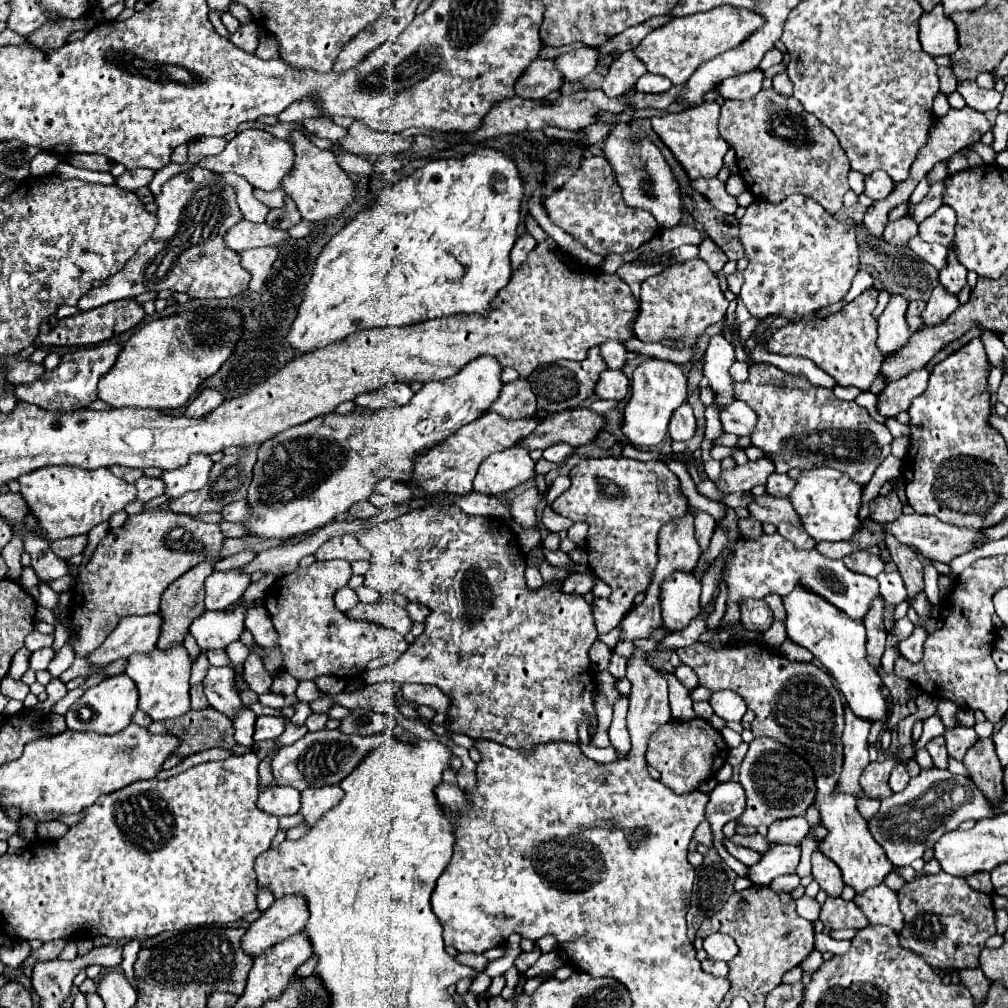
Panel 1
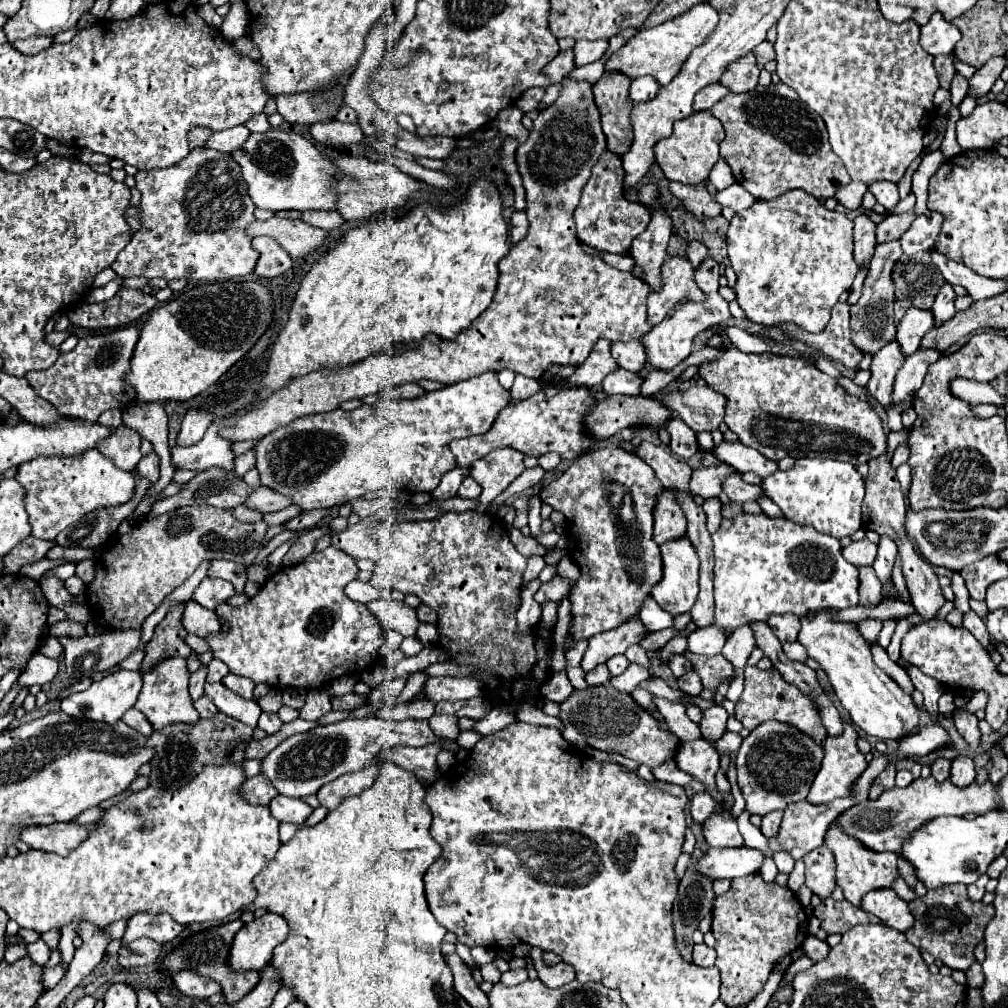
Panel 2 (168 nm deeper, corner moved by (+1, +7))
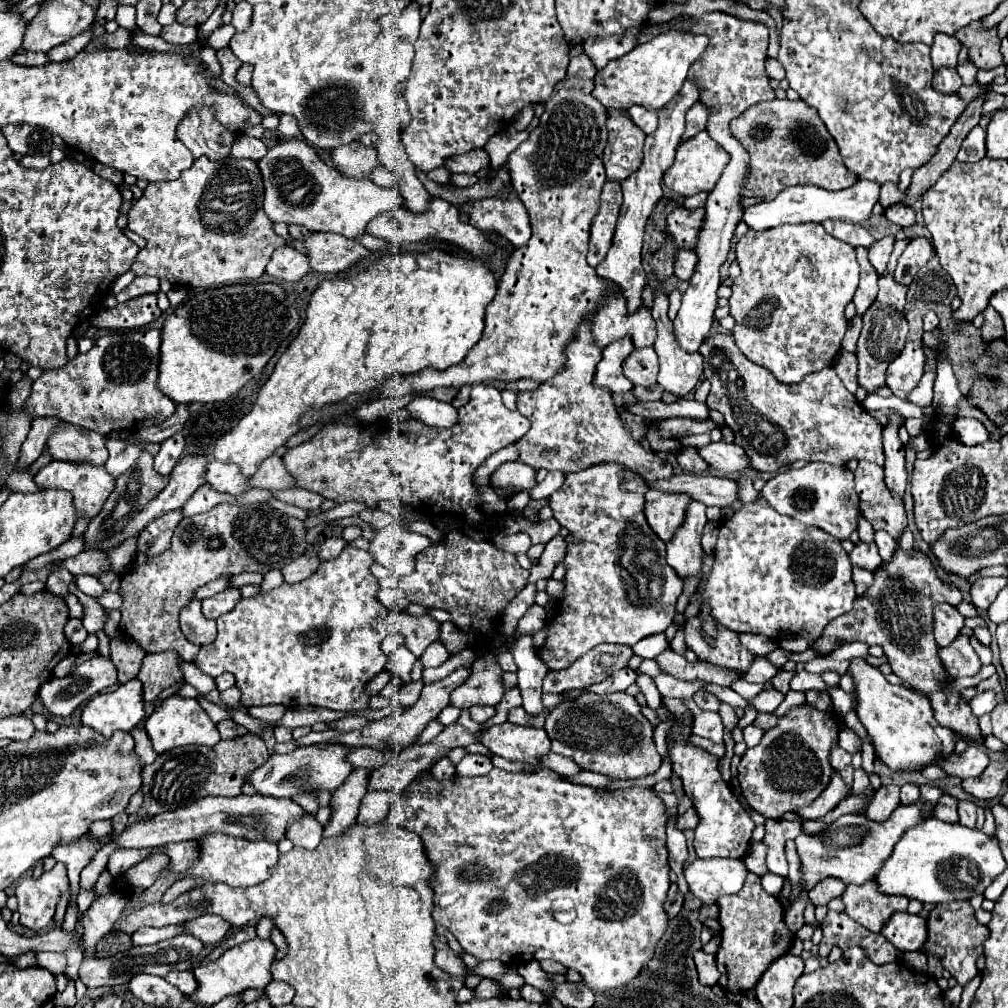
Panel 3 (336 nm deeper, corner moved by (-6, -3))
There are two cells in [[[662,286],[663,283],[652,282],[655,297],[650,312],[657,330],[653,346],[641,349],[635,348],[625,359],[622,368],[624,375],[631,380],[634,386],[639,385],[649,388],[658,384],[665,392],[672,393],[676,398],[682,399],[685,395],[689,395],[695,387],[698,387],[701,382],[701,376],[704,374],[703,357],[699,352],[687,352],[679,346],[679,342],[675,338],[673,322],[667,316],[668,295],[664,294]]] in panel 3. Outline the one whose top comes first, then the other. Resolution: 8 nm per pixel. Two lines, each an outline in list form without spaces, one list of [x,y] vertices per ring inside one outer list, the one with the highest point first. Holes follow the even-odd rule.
[[[652,282],[652,289],[655,291],[654,305],[650,310],[651,315],[655,321],[657,335],[653,343],[653,349],[658,355],[658,380],[665,392],[672,393],[676,398],[682,399],[685,395],[689,395],[695,387],[701,382],[701,376],[704,374],[703,357],[699,352],[687,352],[679,346],[677,338],[675,338],[675,330],[673,322],[669,320],[668,313],[668,295],[662,291],[663,283]]]
[[[653,347],[635,348],[622,365],[624,375],[634,386],[655,386],[658,380],[658,355]]]

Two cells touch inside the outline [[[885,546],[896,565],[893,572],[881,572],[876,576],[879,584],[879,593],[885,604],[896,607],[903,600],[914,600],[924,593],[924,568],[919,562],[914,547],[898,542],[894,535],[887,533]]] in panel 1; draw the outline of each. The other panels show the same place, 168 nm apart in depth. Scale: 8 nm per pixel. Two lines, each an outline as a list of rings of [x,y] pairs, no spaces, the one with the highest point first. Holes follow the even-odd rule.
[[[887,533],[884,540],[885,546],[892,558],[892,562],[896,565],[896,570],[900,572],[905,588],[908,592],[908,600],[914,600],[918,595],[924,593],[925,589],[924,568],[919,562],[917,552],[914,547],[909,547],[898,542],[894,535]]]
[[[883,571],[876,576],[876,580],[879,584],[880,596],[886,605],[896,607],[903,600],[908,599],[908,592],[899,571]]]

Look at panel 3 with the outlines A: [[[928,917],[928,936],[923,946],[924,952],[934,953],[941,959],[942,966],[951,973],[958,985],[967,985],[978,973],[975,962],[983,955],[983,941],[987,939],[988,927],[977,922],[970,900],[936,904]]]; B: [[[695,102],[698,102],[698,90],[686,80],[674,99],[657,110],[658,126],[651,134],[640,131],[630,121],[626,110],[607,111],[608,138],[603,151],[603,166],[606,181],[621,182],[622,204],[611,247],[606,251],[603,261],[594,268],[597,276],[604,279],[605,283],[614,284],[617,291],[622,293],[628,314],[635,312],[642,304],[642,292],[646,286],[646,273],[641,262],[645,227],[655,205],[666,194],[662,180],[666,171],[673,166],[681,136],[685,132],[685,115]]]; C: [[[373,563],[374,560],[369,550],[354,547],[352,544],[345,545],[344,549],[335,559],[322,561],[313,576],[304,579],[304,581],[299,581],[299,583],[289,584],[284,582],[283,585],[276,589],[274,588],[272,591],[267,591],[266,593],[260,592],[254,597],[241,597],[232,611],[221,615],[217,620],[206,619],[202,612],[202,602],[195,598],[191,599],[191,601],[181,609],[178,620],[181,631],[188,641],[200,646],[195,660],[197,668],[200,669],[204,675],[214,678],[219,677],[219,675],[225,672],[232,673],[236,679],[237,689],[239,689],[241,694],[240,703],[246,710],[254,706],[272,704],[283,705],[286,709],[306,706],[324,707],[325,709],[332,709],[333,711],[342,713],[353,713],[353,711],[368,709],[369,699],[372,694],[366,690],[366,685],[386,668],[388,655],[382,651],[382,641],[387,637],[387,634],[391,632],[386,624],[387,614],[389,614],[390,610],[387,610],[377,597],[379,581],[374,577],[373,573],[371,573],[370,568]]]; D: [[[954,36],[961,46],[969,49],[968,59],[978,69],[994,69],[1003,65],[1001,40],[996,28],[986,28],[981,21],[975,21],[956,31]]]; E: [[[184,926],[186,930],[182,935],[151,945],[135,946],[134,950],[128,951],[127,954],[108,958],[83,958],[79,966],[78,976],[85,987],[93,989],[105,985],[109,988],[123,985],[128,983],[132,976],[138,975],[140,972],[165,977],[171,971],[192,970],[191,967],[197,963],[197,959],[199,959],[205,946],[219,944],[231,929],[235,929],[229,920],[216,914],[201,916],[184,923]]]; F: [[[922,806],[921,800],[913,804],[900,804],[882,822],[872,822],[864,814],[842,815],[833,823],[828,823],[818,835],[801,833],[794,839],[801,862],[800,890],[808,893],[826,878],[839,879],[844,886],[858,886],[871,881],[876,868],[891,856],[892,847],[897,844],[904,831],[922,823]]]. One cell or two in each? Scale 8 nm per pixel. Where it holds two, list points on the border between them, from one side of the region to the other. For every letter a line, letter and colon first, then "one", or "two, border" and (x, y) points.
A: one
B: two, border (646, 134), (643, 141), (643, 156), (640, 164), (633, 173), (621, 182)
C: two, border (216, 620), (216, 637), (209, 644), (202, 644), (200, 646)
D: one
E: two, border (185, 933), (197, 936), (206, 945)
F: one

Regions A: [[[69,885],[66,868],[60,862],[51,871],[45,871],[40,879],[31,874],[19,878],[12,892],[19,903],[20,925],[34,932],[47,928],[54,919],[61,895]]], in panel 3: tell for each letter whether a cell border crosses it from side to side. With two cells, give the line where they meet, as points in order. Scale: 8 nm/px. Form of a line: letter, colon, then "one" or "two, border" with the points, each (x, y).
A: one

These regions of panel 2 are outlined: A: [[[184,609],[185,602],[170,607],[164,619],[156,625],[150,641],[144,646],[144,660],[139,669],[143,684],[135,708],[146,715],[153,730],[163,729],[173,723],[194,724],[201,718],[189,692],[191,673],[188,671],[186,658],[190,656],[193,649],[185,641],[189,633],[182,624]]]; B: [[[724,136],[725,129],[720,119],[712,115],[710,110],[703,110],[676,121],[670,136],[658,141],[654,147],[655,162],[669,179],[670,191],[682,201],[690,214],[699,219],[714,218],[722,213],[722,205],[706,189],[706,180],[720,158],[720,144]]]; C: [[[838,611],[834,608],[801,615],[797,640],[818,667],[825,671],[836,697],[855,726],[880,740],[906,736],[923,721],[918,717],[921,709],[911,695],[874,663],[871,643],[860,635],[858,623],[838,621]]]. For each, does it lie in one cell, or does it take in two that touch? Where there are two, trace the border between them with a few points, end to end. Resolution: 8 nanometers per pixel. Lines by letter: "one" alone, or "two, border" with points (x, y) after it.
A: two, border (185, 658), (182, 656), (168, 656), (153, 664), (141, 674)
B: two, border (670, 182), (672, 180), (687, 183), (705, 182)
C: one

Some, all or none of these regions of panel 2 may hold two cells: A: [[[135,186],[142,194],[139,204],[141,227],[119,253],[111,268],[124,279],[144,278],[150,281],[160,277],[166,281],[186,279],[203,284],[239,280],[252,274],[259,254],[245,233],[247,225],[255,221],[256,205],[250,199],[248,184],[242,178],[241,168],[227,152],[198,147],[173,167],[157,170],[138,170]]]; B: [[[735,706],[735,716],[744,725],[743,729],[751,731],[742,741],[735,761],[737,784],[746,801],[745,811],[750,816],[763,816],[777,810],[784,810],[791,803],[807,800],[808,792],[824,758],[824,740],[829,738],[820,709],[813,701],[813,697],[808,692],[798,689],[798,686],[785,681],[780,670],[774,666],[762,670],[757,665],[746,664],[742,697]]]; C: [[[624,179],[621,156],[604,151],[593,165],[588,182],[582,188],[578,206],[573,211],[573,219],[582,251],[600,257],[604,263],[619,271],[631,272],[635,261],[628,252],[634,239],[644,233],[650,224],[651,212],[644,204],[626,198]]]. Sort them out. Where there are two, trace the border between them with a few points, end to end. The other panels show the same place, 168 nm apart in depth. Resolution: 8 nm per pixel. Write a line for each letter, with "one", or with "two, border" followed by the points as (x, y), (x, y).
A: one
B: two, border (751, 731), (765, 720), (772, 719), (785, 722), (806, 733), (822, 748)
C: two, border (579, 241), (582, 240), (586, 244), (604, 251), (627, 253)

